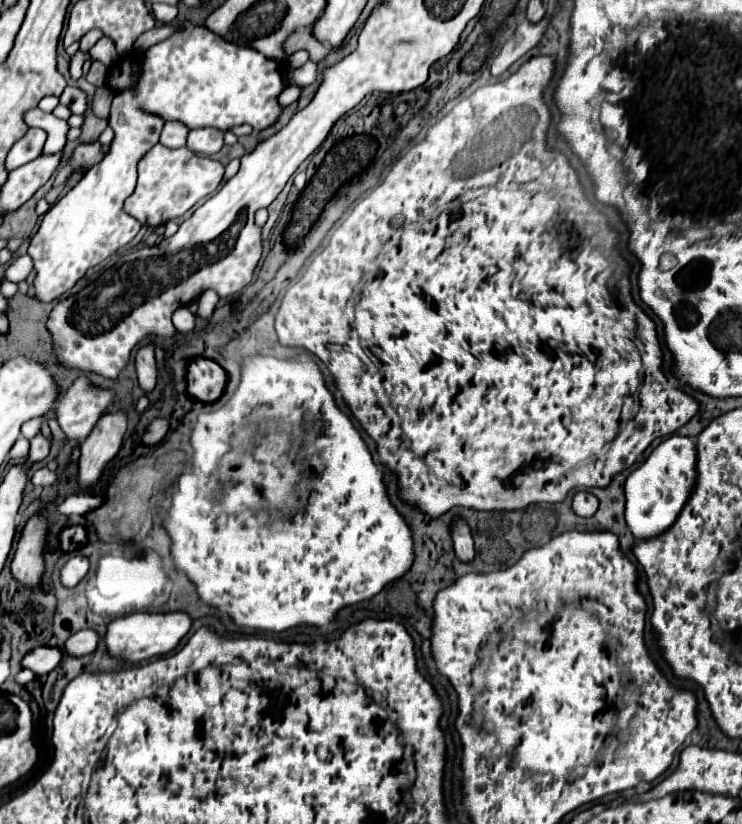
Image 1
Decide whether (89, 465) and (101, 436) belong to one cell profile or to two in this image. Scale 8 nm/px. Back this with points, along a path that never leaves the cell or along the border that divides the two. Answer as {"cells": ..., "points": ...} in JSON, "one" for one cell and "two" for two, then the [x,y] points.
{"cells":"one","points":[[96,452]]}

